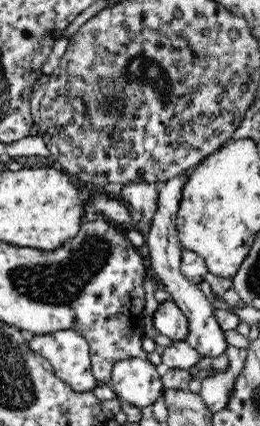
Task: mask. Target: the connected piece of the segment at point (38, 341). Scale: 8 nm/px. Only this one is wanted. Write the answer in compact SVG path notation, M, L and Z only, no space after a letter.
M76 329L59 330L51 333L34 334L24 332L27 345L52 365L56 376L76 392L88 392L97 385L91 364L91 349L87 340Z

